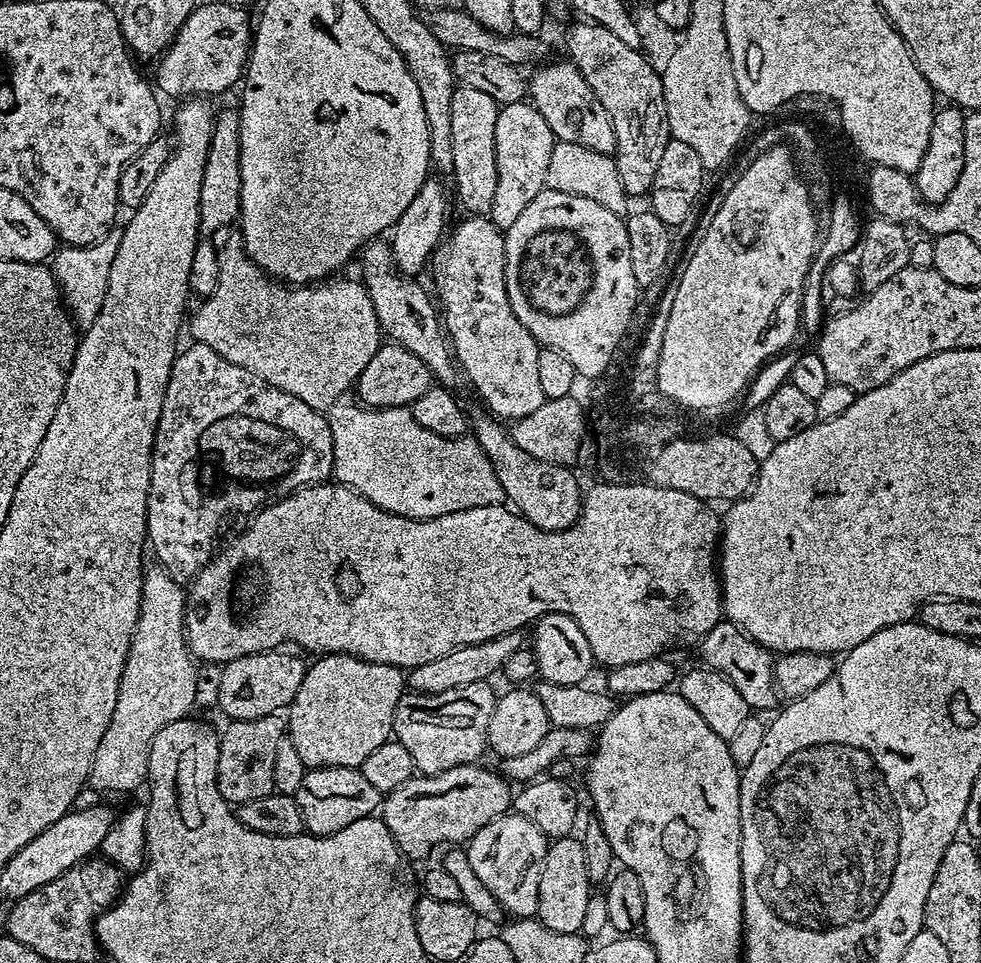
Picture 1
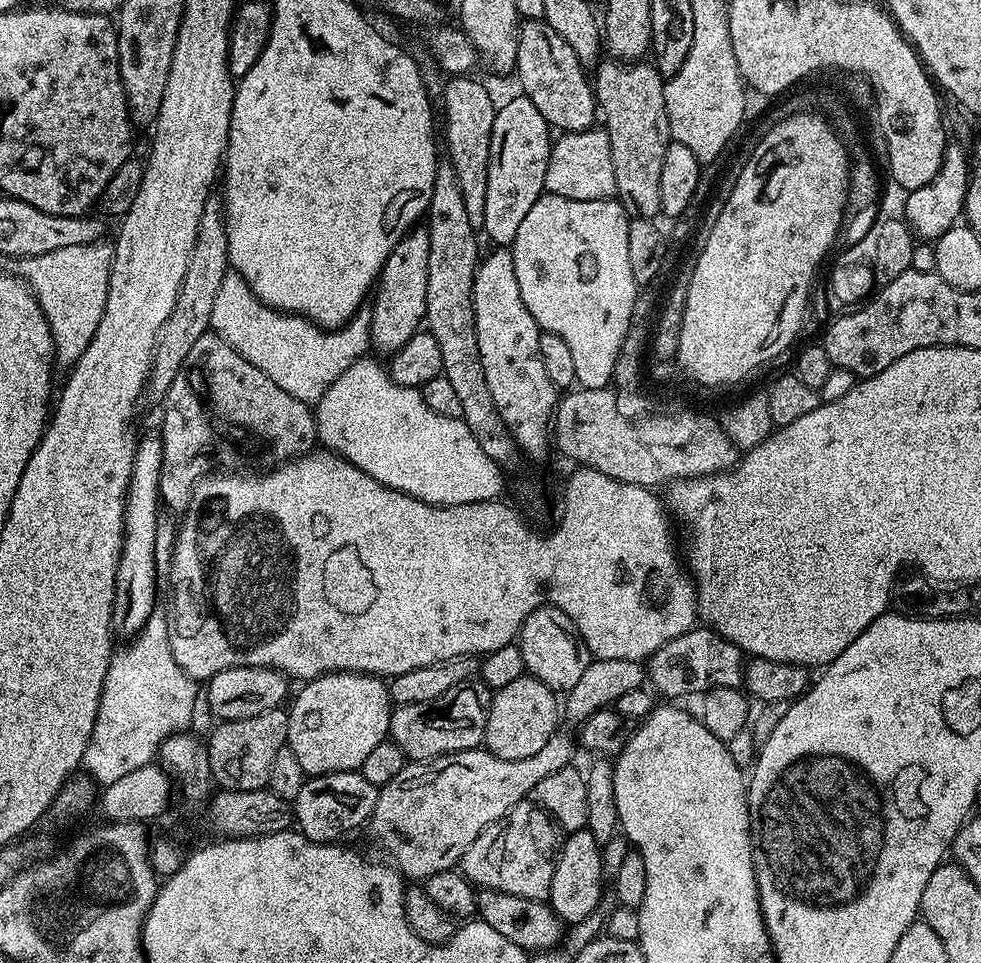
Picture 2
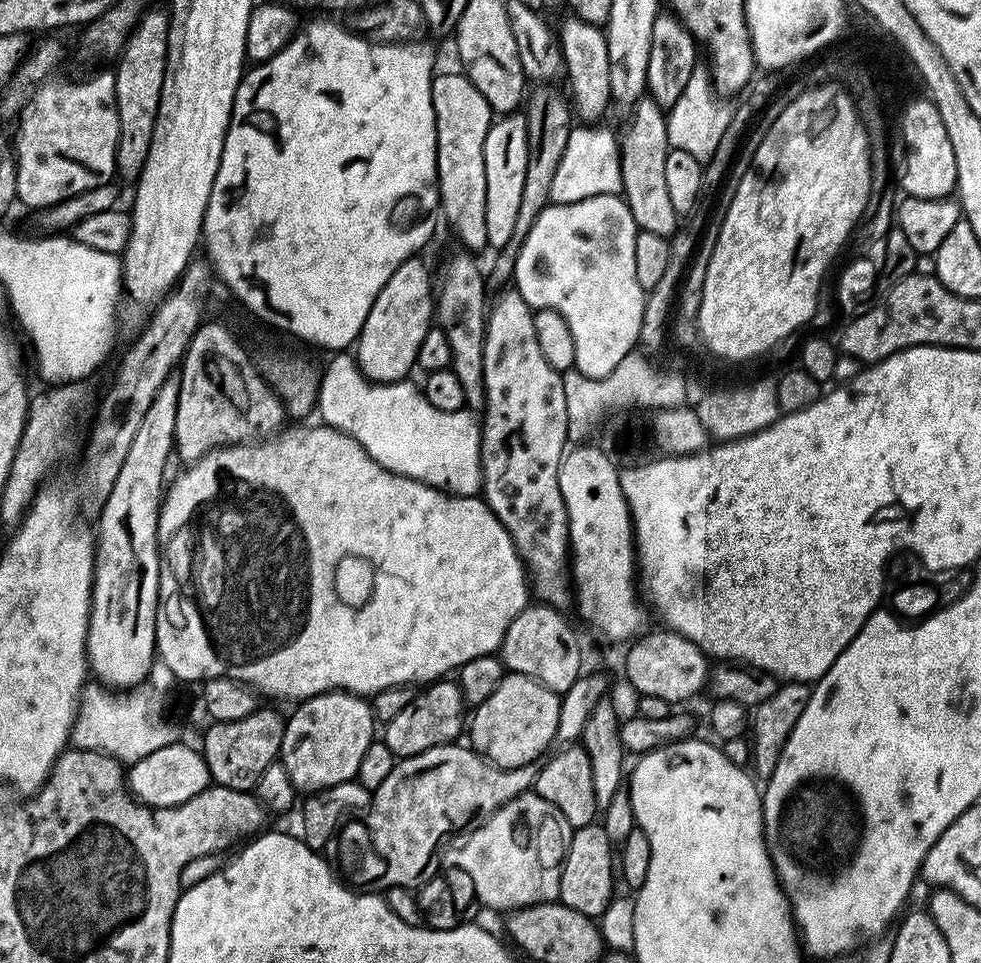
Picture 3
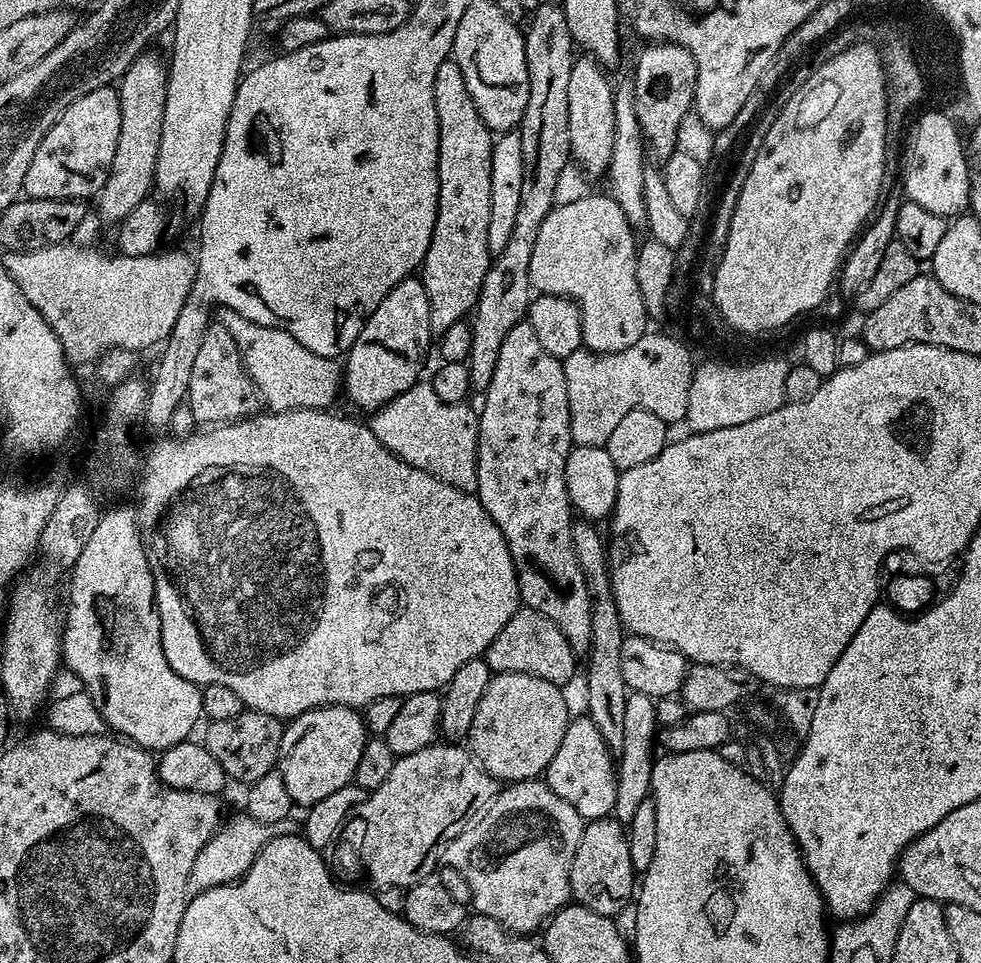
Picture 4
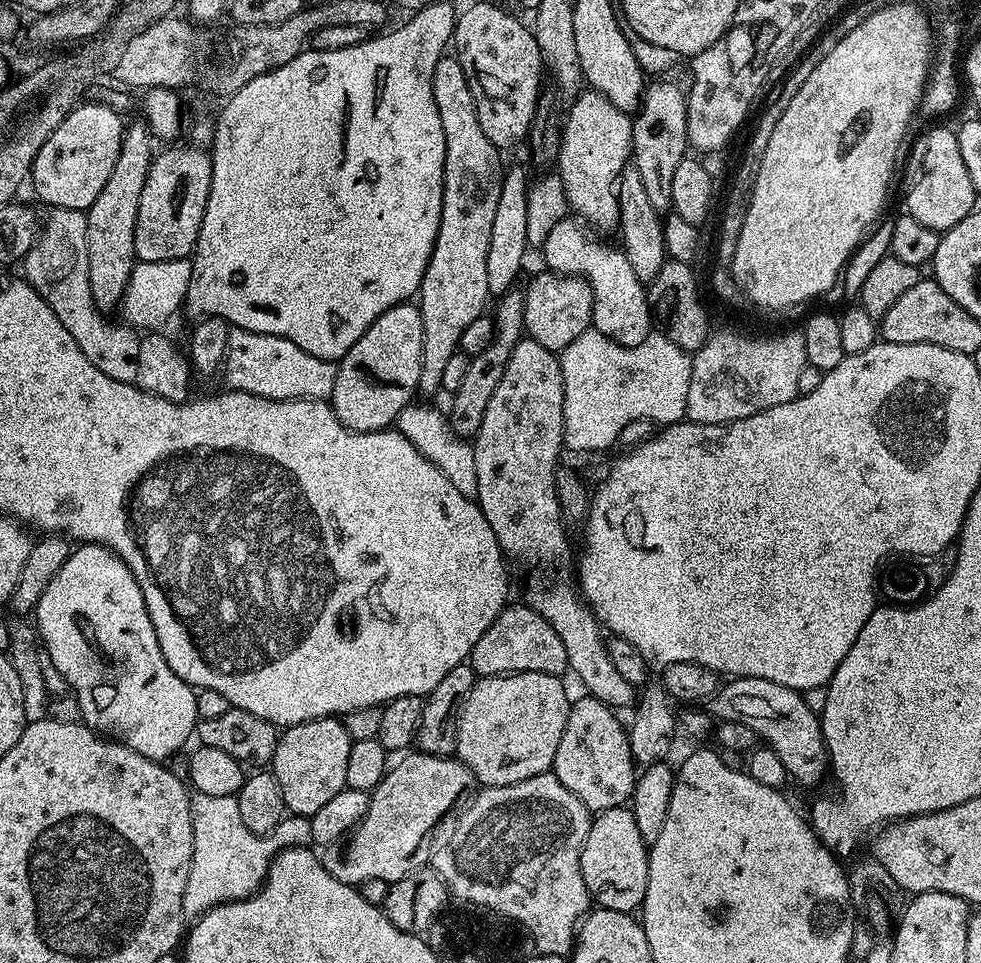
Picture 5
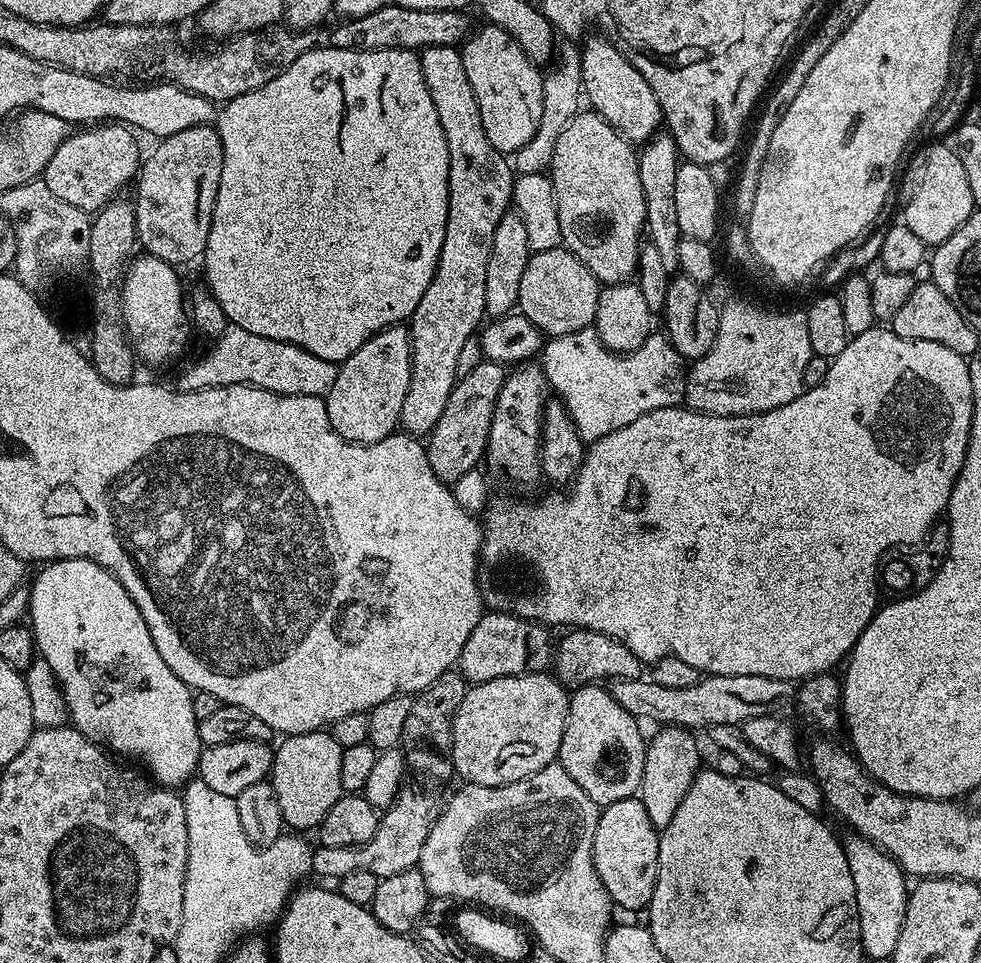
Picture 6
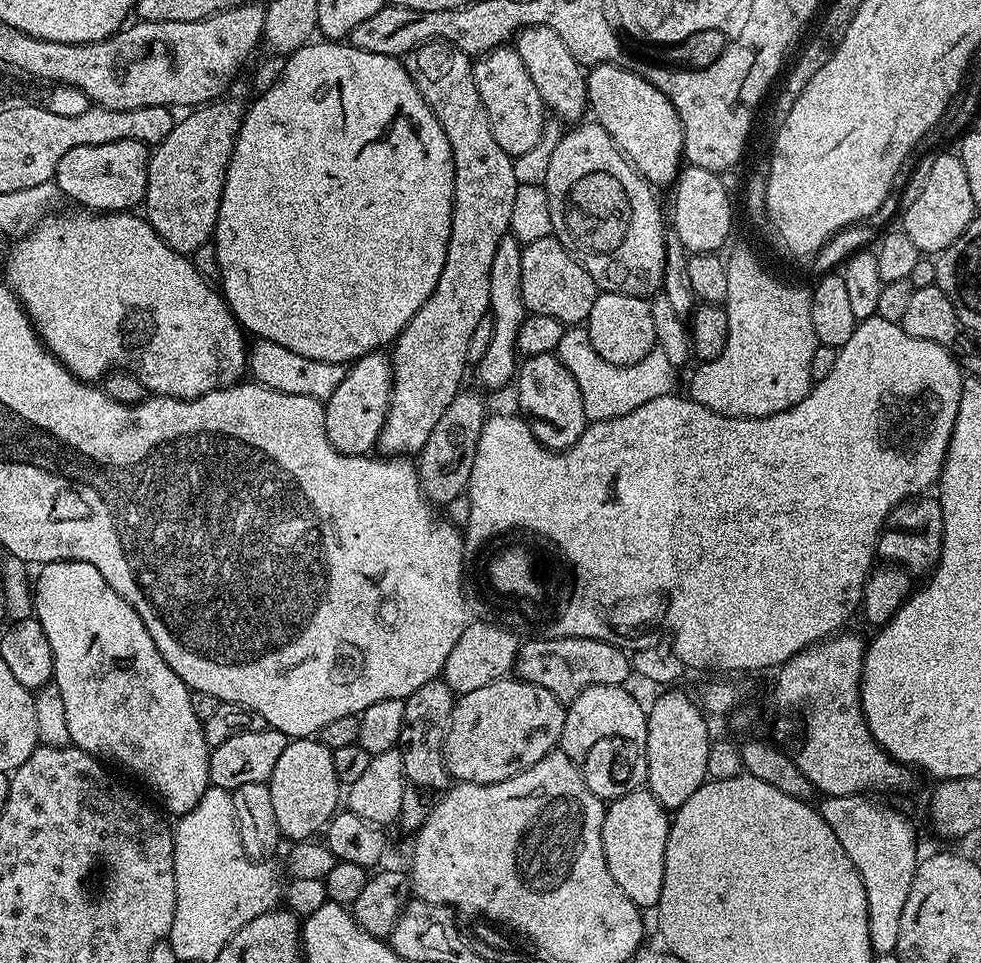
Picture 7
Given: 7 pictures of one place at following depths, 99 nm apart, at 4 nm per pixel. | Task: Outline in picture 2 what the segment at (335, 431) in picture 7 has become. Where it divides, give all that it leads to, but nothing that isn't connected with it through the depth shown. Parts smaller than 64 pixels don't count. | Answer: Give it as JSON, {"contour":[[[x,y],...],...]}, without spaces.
{"contour":[[[417,226],[394,246],[374,288],[373,304],[370,304],[372,343],[385,354],[396,352],[410,342],[415,332],[421,331],[426,314],[426,278],[430,278],[430,238],[427,227]]]}

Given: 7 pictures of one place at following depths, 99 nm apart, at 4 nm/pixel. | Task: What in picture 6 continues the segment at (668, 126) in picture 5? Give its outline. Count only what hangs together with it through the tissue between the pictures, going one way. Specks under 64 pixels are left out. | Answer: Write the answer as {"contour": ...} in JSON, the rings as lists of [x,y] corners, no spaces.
{"contour":[[[657,134],[639,149],[638,159],[638,174],[642,178],[642,198],[646,198],[644,232],[650,243],[657,248],[666,270],[672,274],[680,267],[678,246],[682,237],[678,226],[678,209],[674,202],[674,182],[678,178],[682,157],[672,136]]]}

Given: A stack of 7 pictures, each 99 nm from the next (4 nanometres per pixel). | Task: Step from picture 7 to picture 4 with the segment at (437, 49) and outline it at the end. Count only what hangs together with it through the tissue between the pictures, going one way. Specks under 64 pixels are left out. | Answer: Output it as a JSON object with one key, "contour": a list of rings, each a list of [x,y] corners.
{"contour":[[[451,58],[444,60],[438,66],[438,74],[434,74],[434,106],[440,127],[440,201],[434,234],[418,278],[424,283],[430,302],[430,326],[433,333],[439,334],[475,309],[486,270],[492,263],[486,233],[490,231],[490,158],[494,136],[482,122],[470,90],[466,90],[462,70]]]}

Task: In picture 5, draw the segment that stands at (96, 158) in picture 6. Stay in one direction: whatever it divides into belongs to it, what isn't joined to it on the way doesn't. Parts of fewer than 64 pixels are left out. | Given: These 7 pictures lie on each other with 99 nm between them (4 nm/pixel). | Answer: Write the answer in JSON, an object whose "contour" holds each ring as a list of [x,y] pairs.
{"contour":[[[80,102],[68,113],[68,117],[52,131],[50,138],[38,150],[38,154],[32,163],[30,173],[30,185],[36,191],[36,196],[44,204],[49,204],[49,209],[67,208],[83,212],[91,206],[94,198],[102,194],[102,186],[110,178],[114,171],[114,162],[118,162],[118,152],[122,150],[122,138],[124,137],[125,121],[120,121],[121,113],[108,105],[86,104]]]}

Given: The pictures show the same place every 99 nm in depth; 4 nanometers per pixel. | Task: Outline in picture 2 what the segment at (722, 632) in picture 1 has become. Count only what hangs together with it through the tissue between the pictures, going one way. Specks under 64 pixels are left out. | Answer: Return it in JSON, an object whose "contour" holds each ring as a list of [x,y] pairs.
{"contour":[[[697,626],[666,642],[653,656],[649,656],[646,676],[650,684],[652,680],[651,687],[657,693],[665,692],[668,696],[688,696],[691,692],[704,694],[718,687],[739,689],[744,682],[745,663],[745,653],[740,651],[738,645],[707,626]]]}

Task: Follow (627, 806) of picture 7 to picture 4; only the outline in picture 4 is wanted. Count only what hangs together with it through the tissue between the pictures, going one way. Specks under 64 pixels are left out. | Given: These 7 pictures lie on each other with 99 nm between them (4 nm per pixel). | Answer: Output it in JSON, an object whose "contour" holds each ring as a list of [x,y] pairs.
{"contour":[[[612,816],[587,821],[582,842],[578,842],[578,850],[570,866],[571,899],[598,914],[616,918],[627,904],[629,907],[633,903],[637,880],[638,873],[630,862],[630,846],[625,825]]]}

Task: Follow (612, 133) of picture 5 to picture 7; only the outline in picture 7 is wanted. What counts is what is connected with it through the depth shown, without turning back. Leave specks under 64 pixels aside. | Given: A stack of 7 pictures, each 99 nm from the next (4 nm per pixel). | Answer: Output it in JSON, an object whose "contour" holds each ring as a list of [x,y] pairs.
{"contour":[[[580,122],[575,126],[569,127],[564,133],[562,142],[554,150],[554,155],[550,157],[550,170],[546,170],[544,179],[544,189],[548,192],[550,198],[550,222],[552,223],[552,235],[562,242],[562,246],[573,256],[582,267],[594,278],[597,289],[600,292],[617,292],[618,294],[630,294],[631,296],[642,296],[651,298],[661,291],[664,283],[664,267],[666,266],[666,242],[664,233],[666,231],[666,222],[662,220],[660,214],[660,204],[656,201],[653,185],[649,184],[639,170],[625,158],[624,153],[612,141],[610,134],[602,125],[595,122]]]}

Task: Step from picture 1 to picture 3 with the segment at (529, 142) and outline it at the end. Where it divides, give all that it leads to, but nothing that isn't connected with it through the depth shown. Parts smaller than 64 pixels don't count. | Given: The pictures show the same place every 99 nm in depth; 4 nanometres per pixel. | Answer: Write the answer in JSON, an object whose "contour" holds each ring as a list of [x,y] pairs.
{"contour":[[[517,110],[493,119],[486,134],[486,238],[488,248],[499,250],[512,243],[522,202],[528,161],[528,118]]]}

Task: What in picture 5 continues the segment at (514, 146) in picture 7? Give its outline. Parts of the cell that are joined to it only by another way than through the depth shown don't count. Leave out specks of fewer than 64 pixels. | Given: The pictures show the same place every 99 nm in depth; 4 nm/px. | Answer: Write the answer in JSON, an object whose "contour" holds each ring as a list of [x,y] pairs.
{"contour":[[[472,4],[457,15],[451,43],[456,44],[454,55],[466,74],[486,138],[501,150],[523,145],[542,91],[540,47],[533,29],[496,4]]]}

